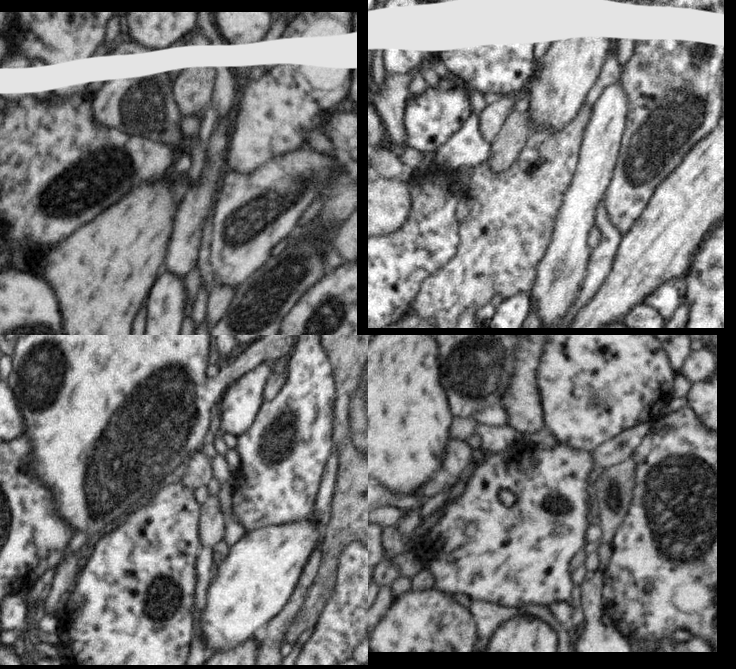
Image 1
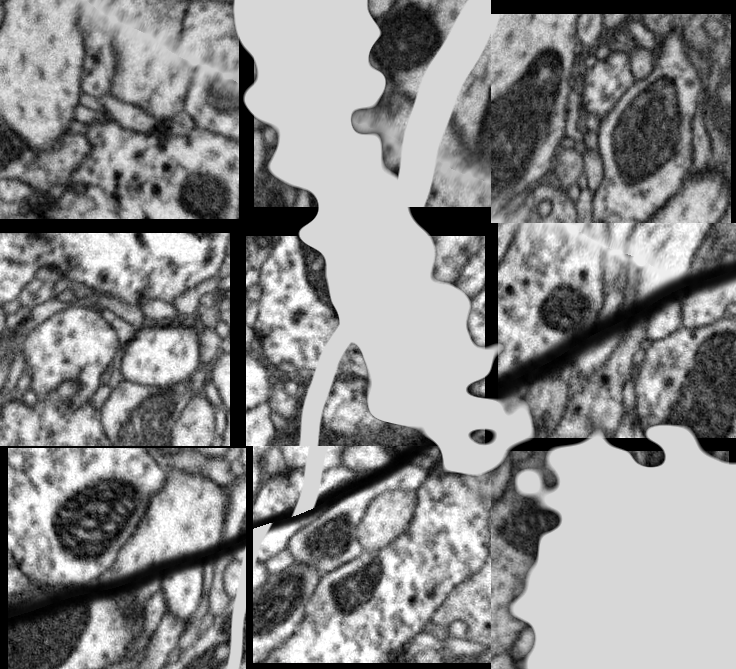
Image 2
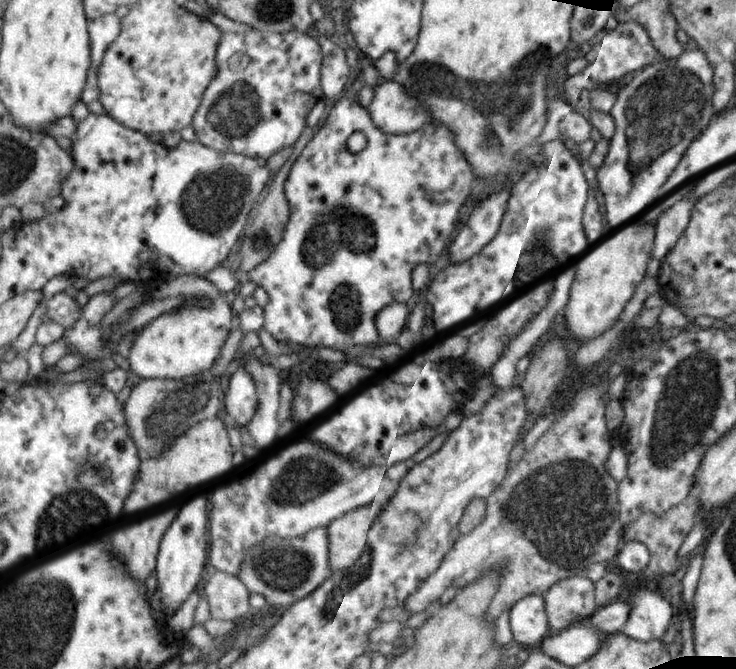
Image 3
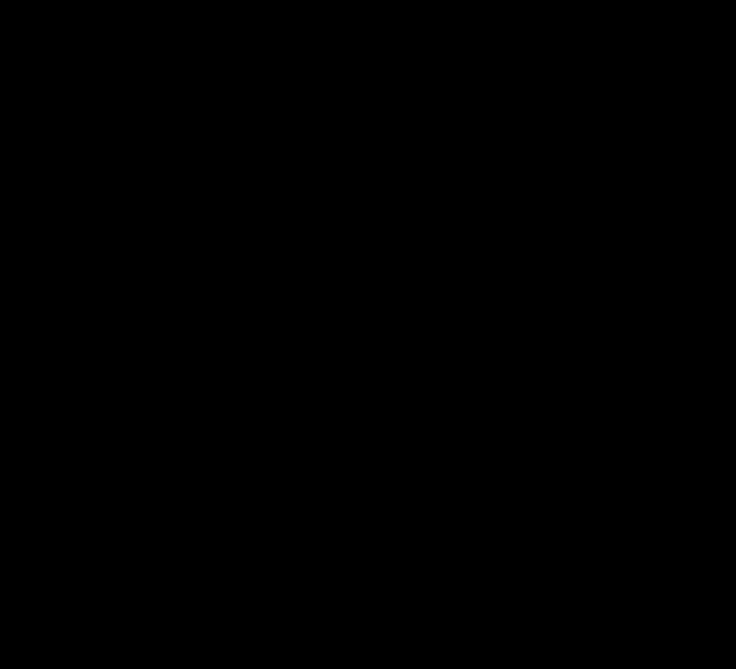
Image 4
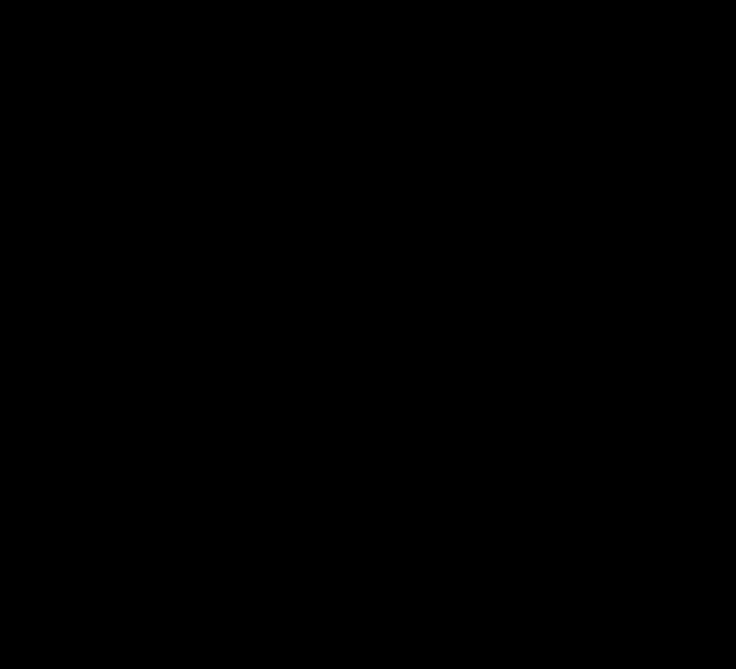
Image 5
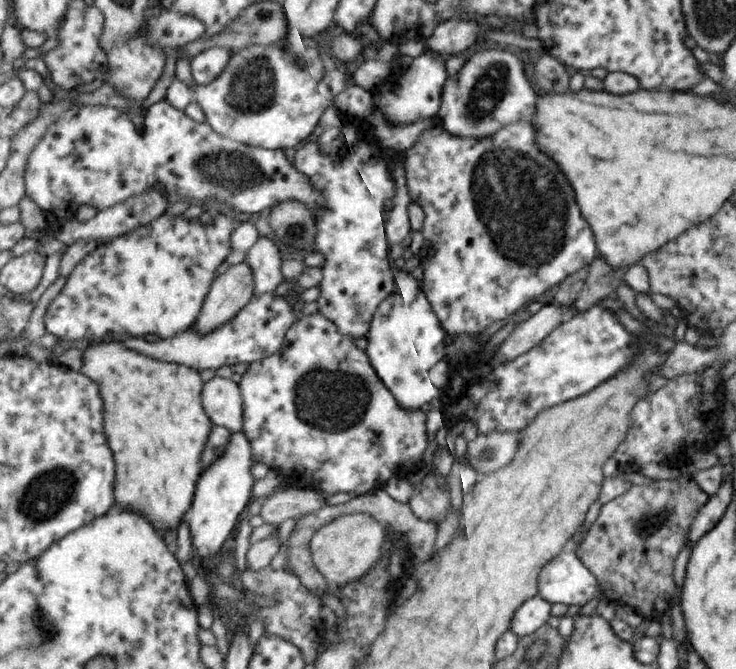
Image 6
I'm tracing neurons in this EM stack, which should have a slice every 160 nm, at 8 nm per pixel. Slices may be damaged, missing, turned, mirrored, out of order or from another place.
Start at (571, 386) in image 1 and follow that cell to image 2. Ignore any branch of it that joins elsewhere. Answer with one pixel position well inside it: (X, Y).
(232, 60)

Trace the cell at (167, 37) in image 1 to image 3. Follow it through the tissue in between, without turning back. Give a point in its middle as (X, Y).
(188, 341)

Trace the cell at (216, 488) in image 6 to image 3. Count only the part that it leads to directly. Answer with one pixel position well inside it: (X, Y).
(185, 551)

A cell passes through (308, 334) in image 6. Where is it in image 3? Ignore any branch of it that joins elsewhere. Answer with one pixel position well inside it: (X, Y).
(373, 426)

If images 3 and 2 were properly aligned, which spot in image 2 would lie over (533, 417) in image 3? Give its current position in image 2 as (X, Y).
(544, 412)

